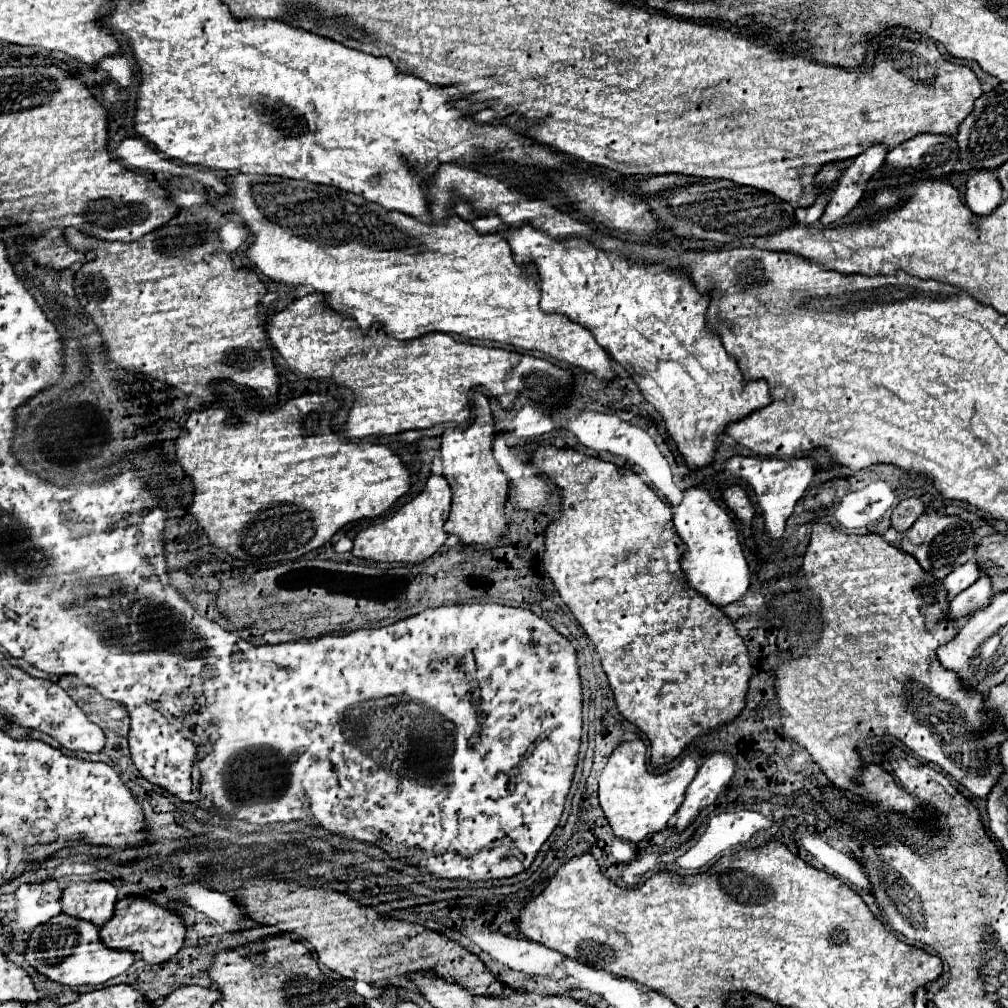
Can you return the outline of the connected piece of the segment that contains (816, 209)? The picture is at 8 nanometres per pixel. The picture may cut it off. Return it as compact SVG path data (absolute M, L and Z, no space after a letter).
M828 192L824 194L824 198L820 198L820 202L812 204L810 208L806 208L806 210L796 210L796 212L794 212L794 214L796 214L796 222L806 224L806 226L818 222L820 216L822 216L822 210L826 208L826 202L828 202Z

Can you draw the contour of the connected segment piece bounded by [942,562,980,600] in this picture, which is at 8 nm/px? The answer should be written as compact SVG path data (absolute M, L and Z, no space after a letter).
M966 562L964 566L958 566L952 574L948 574L942 584L948 590L948 600L952 600L956 594L960 594L960 590L966 590L968 586L972 586L972 582L976 582L976 578L980 578L980 570L976 562Z

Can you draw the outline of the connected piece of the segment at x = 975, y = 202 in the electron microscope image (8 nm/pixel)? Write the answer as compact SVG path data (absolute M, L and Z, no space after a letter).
M980 170L974 172L966 184L966 196L964 202L976 216L988 216L996 206L1002 202L1002 186L996 180L994 172L990 170Z

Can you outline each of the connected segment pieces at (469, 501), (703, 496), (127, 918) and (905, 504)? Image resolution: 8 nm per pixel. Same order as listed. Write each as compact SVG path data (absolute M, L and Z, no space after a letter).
M480 392L474 394L474 424L466 430L448 430L442 436L442 464L444 464L444 478L448 480L450 488L452 488L452 510L450 510L450 518L444 524L444 530L448 534L454 534L460 538L462 546L474 546L476 550L492 550L496 546L506 546L508 540L502 538L508 534L508 518L504 514L504 504L508 500L508 478L506 474L500 470L498 462L492 456L492 412L490 412L490 402L486 396L482 396Z
M694 486L684 492L684 500L674 510L674 526L686 544L680 566L692 590L702 594L714 606L726 606L742 598L750 586L750 568L744 550L740 548L736 524L704 486Z
M130 896L120 900L114 906L112 920L100 928L100 938L104 946L112 950L128 950L140 954L142 960L148 964L162 964L170 960L184 944L184 936L186 936L186 928L180 916L170 914L160 906L154 906L152 902L140 896Z
M906 498L902 500L894 512L892 512L892 528L896 528L898 532L906 532L920 514L924 514L926 506L922 500L918 498Z

